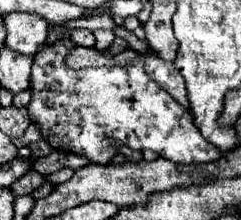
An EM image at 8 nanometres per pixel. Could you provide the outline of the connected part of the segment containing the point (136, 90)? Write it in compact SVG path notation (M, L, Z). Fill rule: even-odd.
M59 40L55 46L37 52L31 68L33 100L27 110L39 124L43 140L53 148L109 164L117 148L107 138L115 138L131 150L153 150L175 164L205 164L221 158L221 152L201 136L187 110L145 72L143 52L137 52L131 66L73 70L65 64L69 46L73 46L71 40Z

